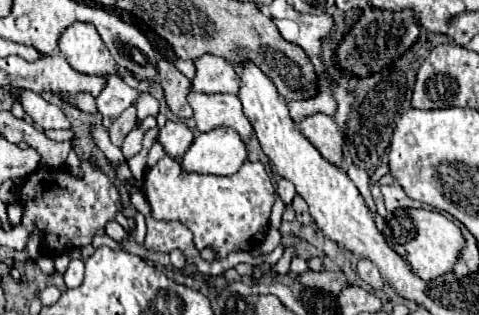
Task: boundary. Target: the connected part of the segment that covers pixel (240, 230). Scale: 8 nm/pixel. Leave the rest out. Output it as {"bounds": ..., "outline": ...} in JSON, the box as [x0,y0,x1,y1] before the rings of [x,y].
{"bounds":[144,156,276,260],"outline":[[[164,156],[146,172],[144,194],[156,220],[180,220],[194,232],[196,248],[214,248],[216,260],[230,252],[250,252],[268,230],[270,210],[276,200],[276,188],[260,162],[246,160],[232,176],[186,174],[180,164]]]}

